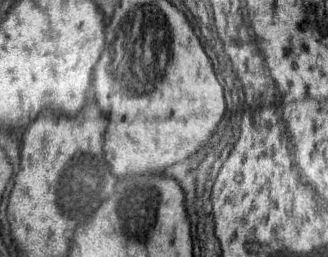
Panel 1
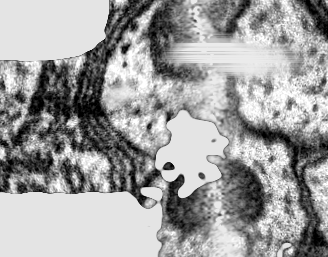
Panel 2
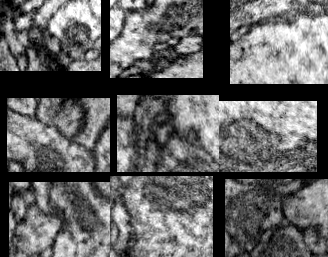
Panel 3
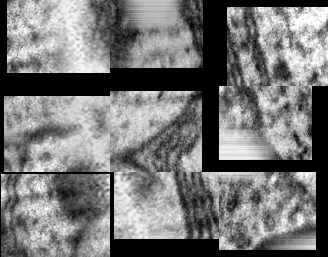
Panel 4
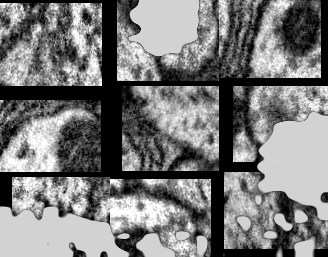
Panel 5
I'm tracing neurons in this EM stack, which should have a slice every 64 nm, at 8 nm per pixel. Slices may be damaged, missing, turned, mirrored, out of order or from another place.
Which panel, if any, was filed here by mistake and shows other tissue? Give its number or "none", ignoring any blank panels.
3

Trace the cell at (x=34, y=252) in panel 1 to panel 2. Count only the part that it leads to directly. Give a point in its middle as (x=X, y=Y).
(x=254, y=183)

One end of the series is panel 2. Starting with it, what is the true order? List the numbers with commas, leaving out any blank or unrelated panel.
2, 1, 4, 5

